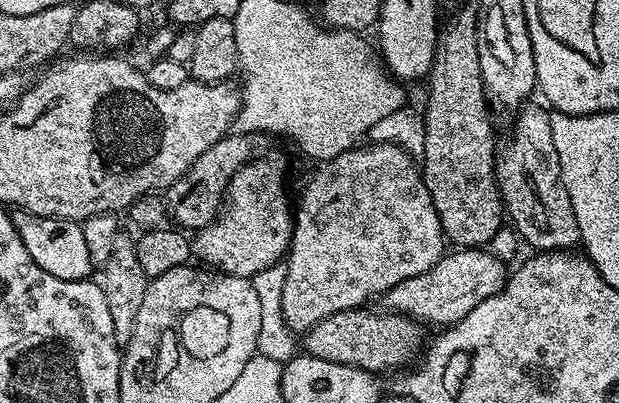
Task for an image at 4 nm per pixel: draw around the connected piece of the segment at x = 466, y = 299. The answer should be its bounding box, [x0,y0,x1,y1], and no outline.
[382,248,507,327]

